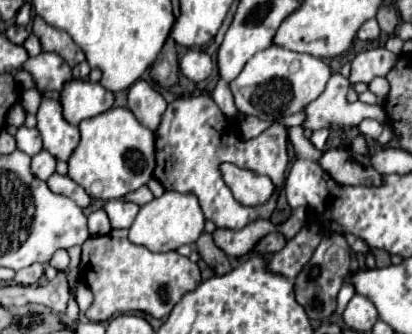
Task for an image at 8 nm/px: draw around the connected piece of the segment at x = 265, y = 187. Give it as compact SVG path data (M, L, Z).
M231 162L219 164L219 170L223 176L223 182L229 186L235 200L243 206L259 208L267 204L275 194L275 184L269 176L257 174L247 168L239 168Z

